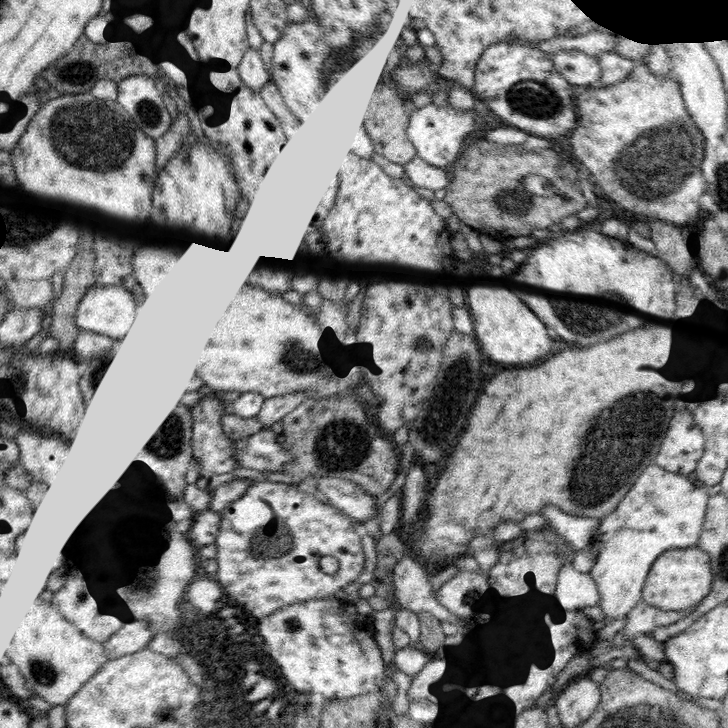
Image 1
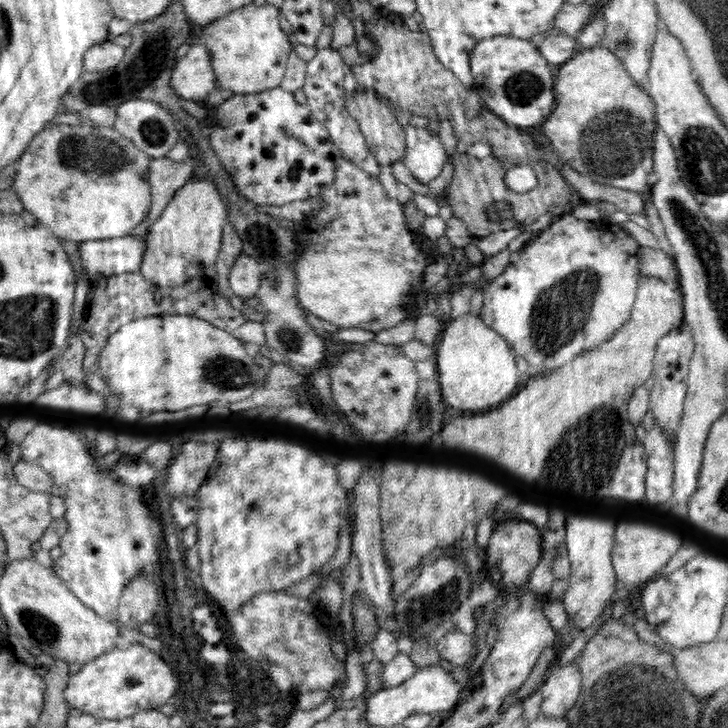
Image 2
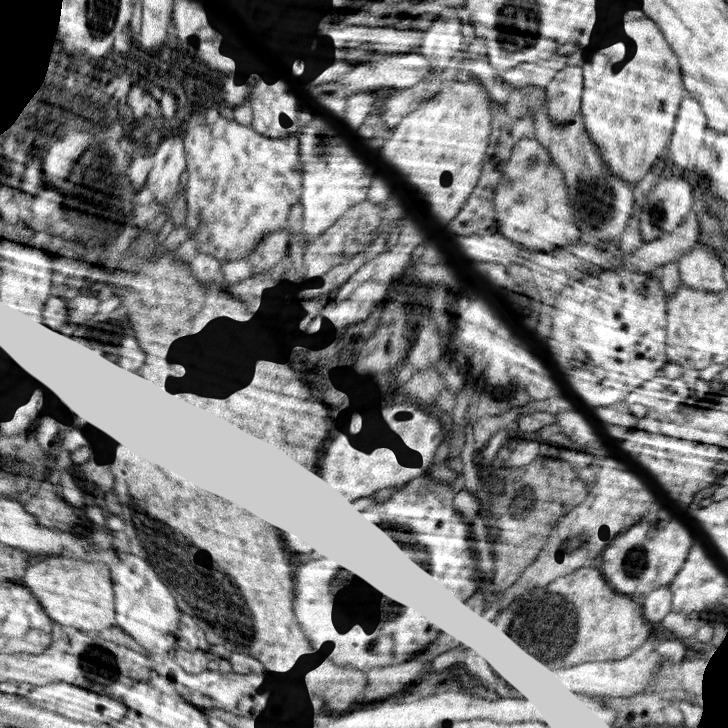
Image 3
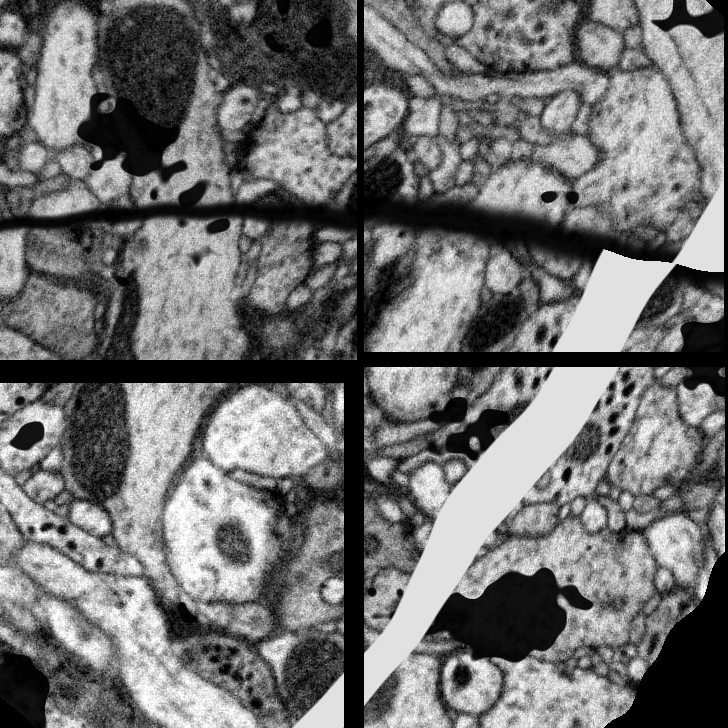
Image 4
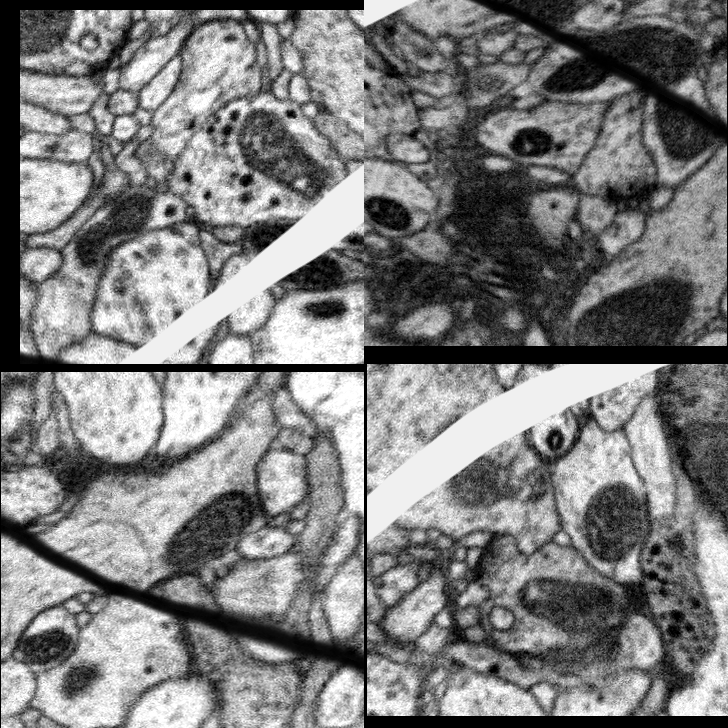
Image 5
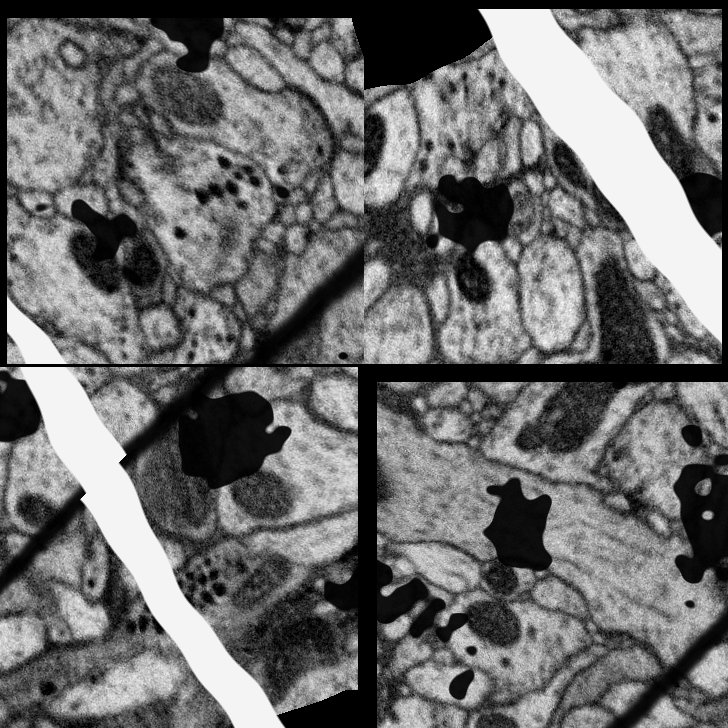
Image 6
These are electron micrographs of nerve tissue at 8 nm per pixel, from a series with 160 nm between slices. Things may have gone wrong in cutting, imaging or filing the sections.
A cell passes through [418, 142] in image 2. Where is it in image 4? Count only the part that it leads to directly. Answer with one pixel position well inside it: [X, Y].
[427, 487]

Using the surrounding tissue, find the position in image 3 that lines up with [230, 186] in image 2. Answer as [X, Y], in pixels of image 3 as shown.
[581, 289]

